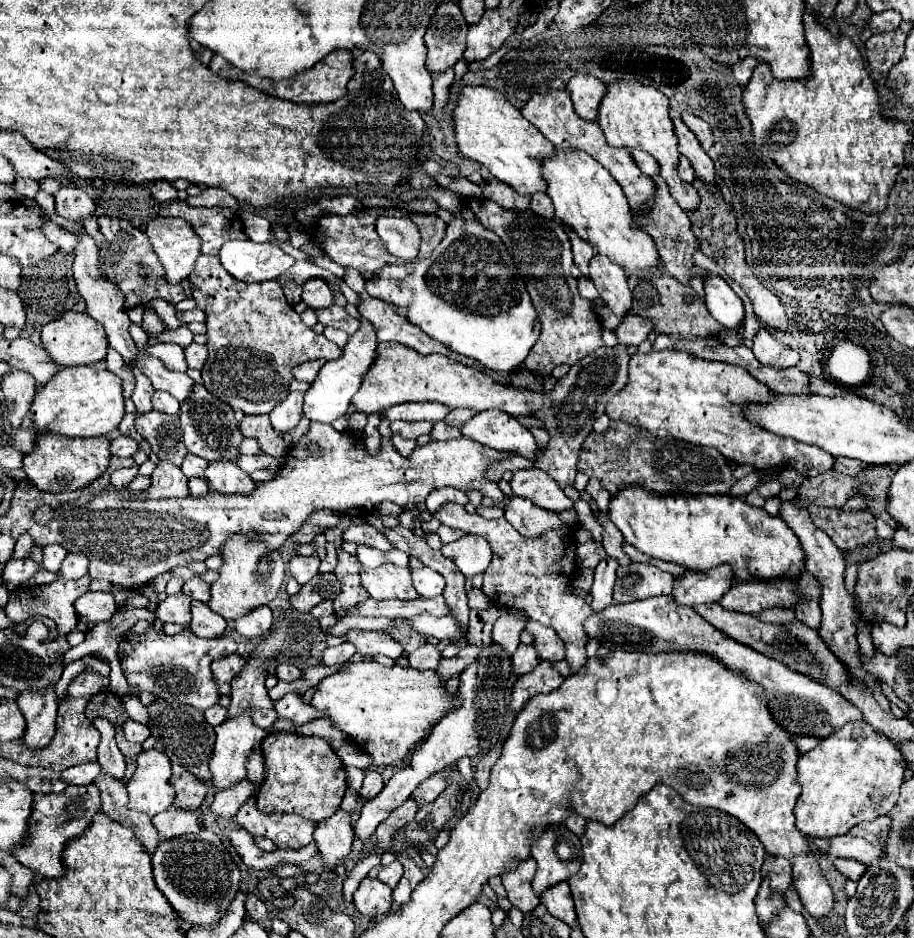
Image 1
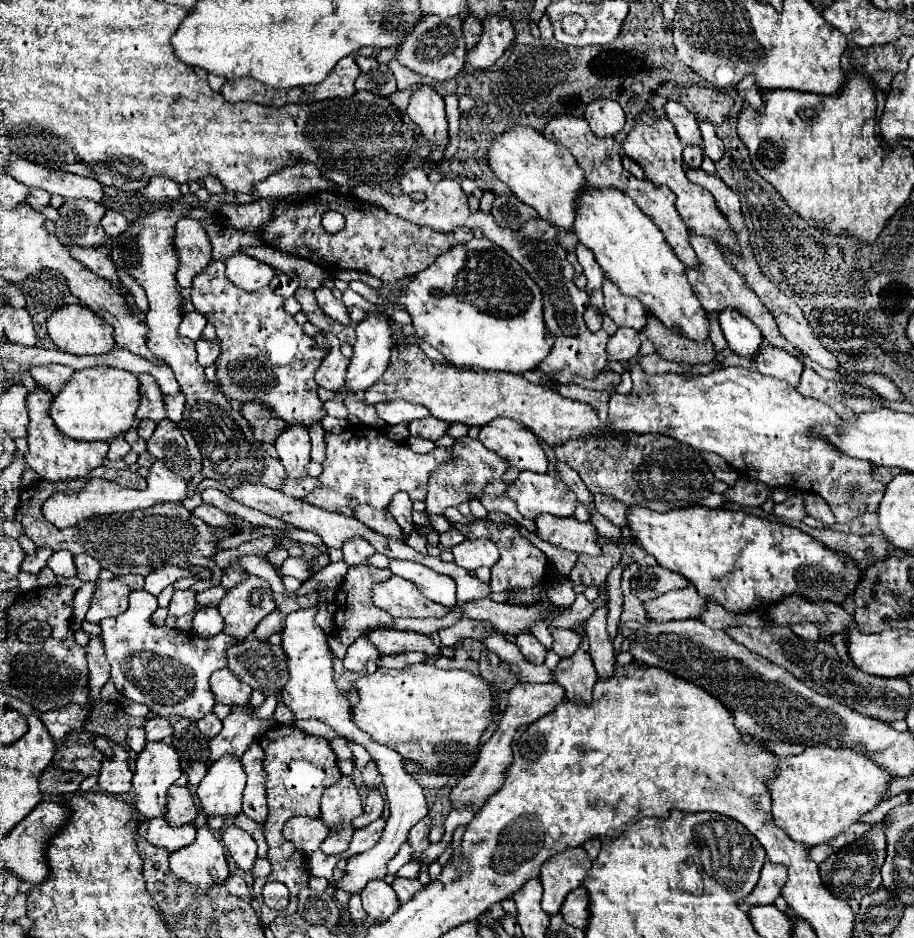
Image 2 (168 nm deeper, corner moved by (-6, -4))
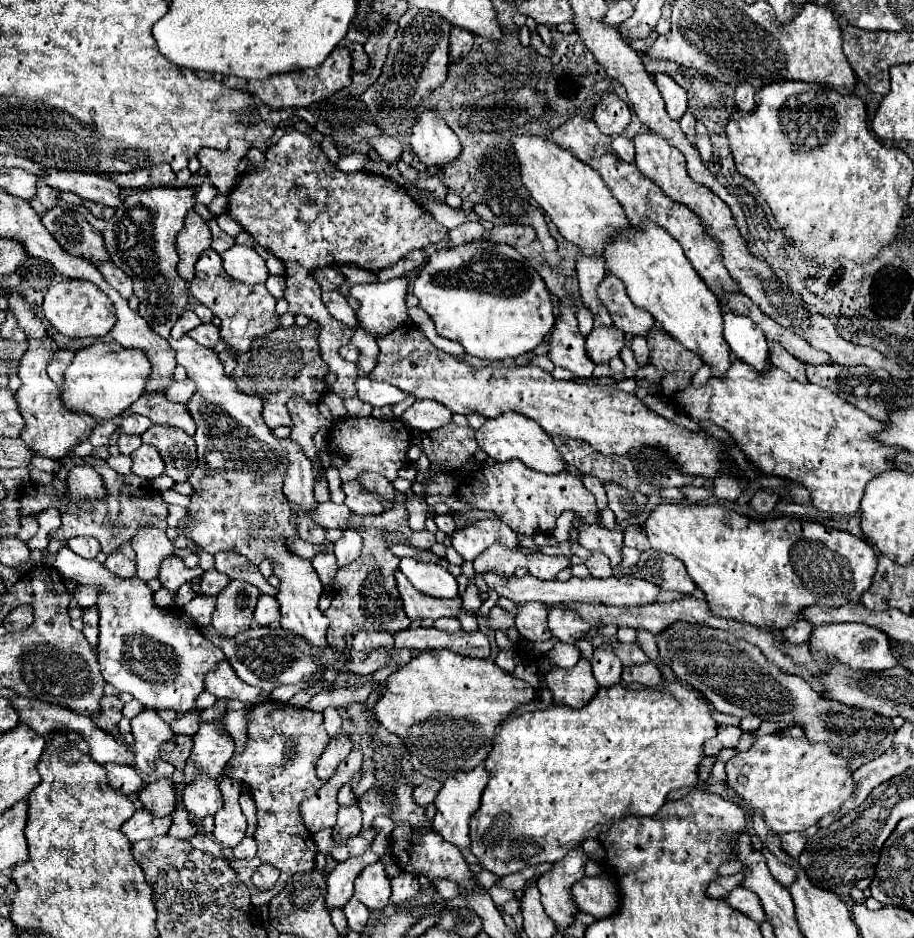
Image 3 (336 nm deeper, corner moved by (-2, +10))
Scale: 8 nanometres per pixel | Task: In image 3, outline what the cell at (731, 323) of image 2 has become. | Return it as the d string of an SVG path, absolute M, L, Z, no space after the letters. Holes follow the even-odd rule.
M724 312L724 338L738 358L752 364L756 370L768 368L766 338L762 330L750 322L750 318L734 312Z

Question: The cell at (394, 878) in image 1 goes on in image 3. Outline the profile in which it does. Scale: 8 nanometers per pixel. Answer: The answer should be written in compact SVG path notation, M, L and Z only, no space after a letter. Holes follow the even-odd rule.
M402 870L398 876L392 878L392 896L390 896L390 900L396 906L408 904L418 892L420 892L420 884L418 884L416 874L410 874L410 872Z

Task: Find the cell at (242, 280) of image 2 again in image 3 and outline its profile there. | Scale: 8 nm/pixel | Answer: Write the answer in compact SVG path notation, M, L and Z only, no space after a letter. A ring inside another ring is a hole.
M234 244L232 248L228 248L226 252L220 254L224 260L224 270L228 276L232 276L238 282L246 282L246 284L258 284L258 282L266 282L268 278L268 268L264 258L254 252L250 246L242 246L242 244Z

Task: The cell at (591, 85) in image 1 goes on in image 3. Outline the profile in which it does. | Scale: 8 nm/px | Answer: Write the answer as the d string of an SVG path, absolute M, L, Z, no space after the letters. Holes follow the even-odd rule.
M608 92L594 106L594 116L592 118L594 118L598 130L602 130L604 134L610 134L614 138L628 126L630 108L620 96L616 96L614 92Z

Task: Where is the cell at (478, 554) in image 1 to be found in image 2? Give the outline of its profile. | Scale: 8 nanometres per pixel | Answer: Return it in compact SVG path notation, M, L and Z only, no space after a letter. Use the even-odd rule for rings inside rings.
M488 538L464 540L462 544L454 546L452 552L454 552L454 558L456 558L454 562L468 572L474 572L480 566L492 568L500 558L500 552L498 552L496 544Z

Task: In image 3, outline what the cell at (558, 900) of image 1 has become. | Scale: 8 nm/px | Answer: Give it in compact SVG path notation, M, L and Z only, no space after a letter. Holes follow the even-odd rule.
M586 876L572 886L572 898L580 912L592 914L594 918L606 918L618 908L616 882L606 876Z

